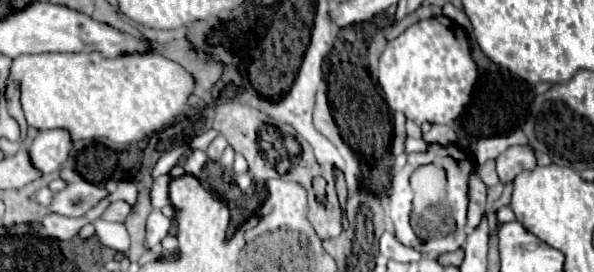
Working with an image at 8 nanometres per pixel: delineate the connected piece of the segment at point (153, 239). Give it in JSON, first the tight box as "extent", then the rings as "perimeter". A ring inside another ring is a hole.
{"extent":[146,211,172,247],"perimeter":[[[152,211],[150,217],[148,217],[148,223],[146,223],[146,243],[148,243],[148,247],[158,245],[168,235],[170,225],[172,225],[172,221],[168,217],[164,217],[160,211]]]}

